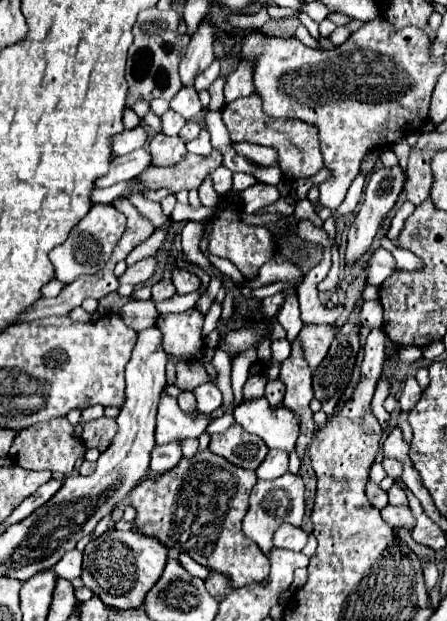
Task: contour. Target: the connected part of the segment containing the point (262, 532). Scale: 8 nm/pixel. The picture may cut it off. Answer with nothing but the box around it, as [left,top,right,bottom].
[242,472,304,554]

